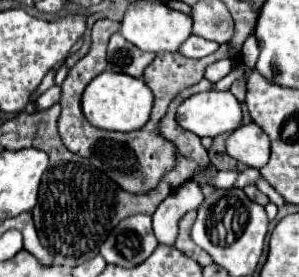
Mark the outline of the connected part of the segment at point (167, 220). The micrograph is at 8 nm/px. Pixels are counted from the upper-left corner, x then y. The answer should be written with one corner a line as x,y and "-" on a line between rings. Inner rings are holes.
189,180
177,194
171,194
153,214
153,232
159,244
173,246
179,230
179,220
185,212
197,208
203,202
203,192
197,182

